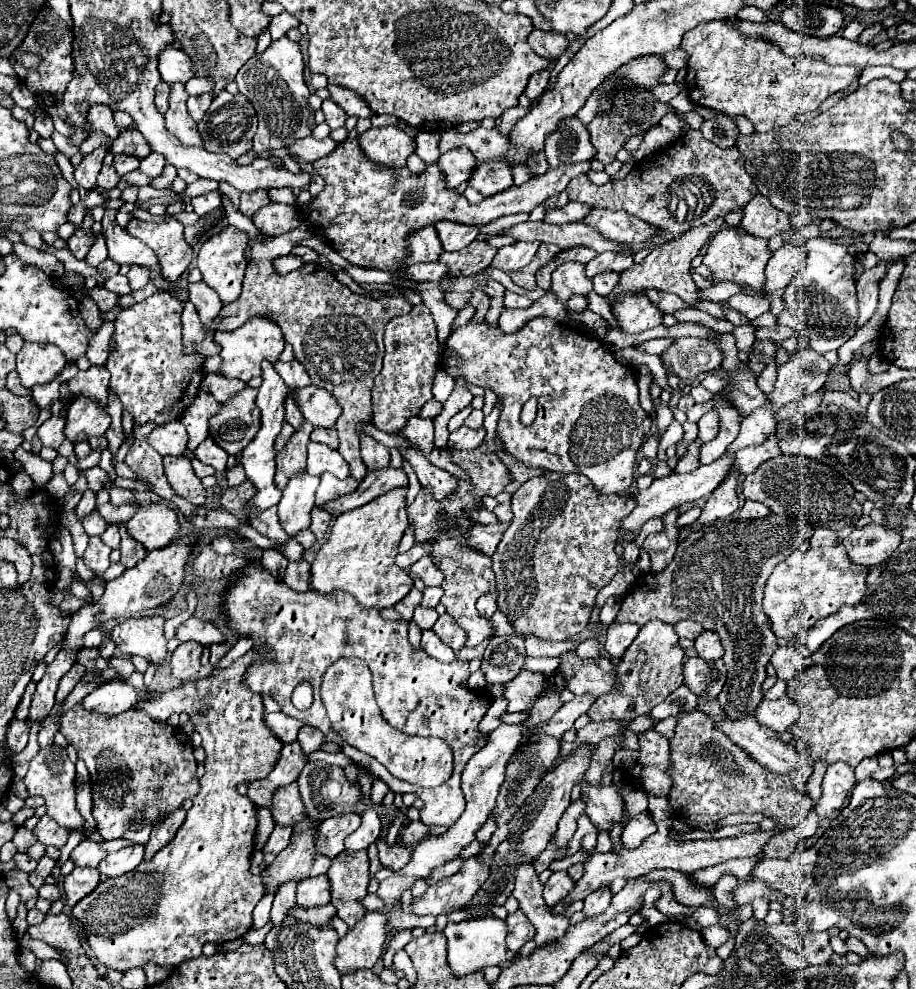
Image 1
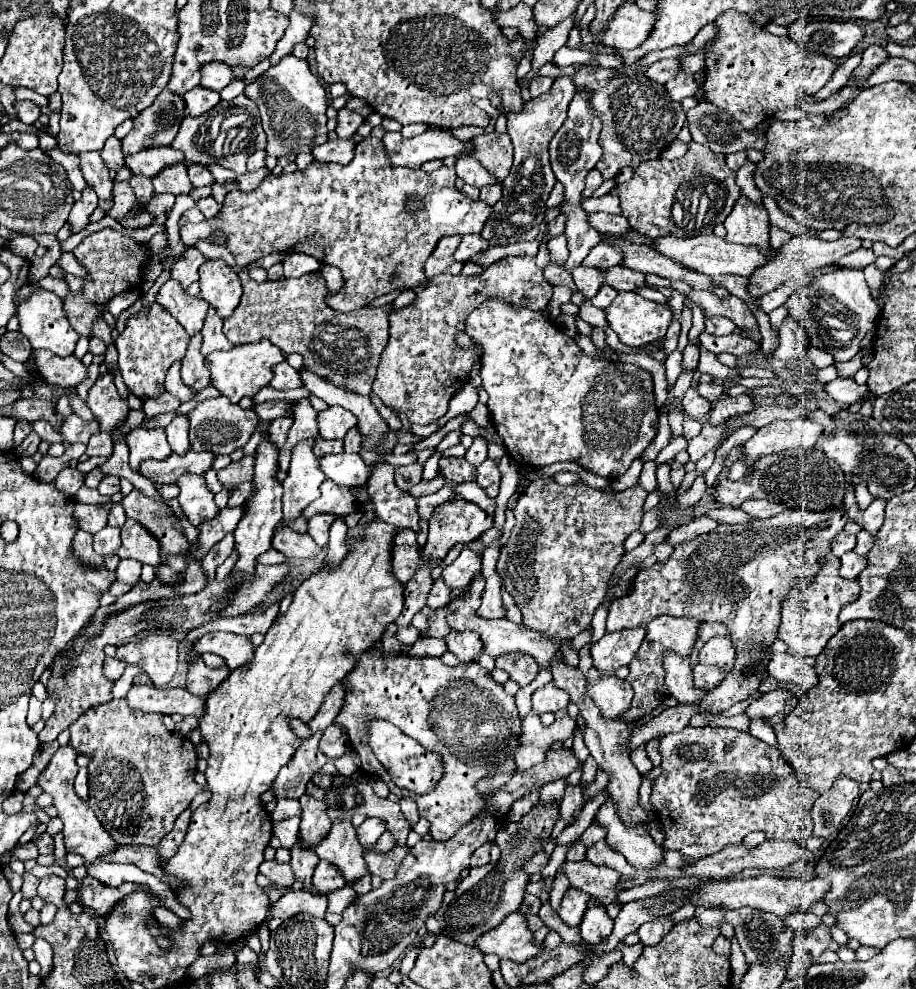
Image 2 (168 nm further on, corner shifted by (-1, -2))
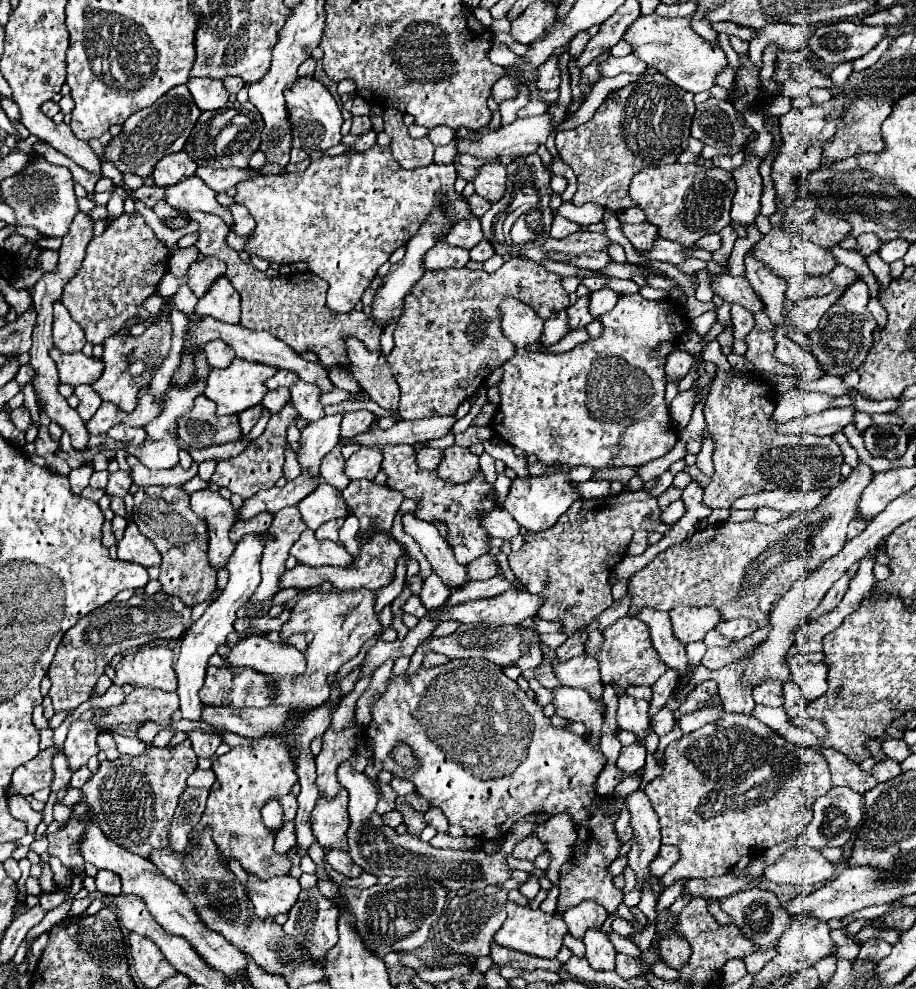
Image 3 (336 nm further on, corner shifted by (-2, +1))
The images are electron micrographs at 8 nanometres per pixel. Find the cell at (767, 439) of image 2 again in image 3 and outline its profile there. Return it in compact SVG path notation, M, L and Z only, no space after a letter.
M831 408L813 416L801 416L787 424L779 424L777 430L783 434L815 434L815 436L831 436L841 432L845 426L855 424L855 408Z

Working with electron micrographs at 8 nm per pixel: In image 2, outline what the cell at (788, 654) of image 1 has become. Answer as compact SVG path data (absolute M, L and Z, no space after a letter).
M774 653L768 663L768 675L776 681L786 681L810 689L816 685L816 671L802 657L790 653Z

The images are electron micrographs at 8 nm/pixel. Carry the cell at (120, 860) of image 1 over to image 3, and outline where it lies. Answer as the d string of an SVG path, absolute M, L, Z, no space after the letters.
M99 870L99 874L95 876L95 884L97 884L97 892L101 894L117 894L121 892L121 880L115 872L109 872L109 870Z

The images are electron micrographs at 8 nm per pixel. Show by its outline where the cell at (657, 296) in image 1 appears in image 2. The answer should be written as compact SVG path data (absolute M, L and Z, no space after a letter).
M616 265L612 269L608 269L606 273L606 285L612 285L616 287L618 291L634 291L638 287L646 287L646 281L644 281L644 273L640 271L632 271L632 269L626 269L622 265Z

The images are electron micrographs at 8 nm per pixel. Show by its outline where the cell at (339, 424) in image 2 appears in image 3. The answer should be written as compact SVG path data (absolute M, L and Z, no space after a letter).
M369 410L347 412L345 420L341 422L341 438L353 438L361 432L367 432L373 422L375 422L375 414Z

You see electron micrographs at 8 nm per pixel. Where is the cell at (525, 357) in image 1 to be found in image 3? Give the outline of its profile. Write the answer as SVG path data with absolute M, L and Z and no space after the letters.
M509 298L501 304L501 330L515 344L517 354L501 366L501 404L499 412L491 420L491 428L507 444L521 448L527 454L537 454L539 462L547 464L547 478L515 478L504 502L504 509L527 531L539 532L551 528L571 504L579 500L581 495L573 488L573 482L569 478L571 468L581 464L593 468L643 466L655 458L669 454L679 438L675 426L671 434L671 418L665 402L667 358L651 356L651 352L663 342L677 342L689 330L685 308L669 298L653 302L653 338L645 326L639 326L637 322L627 322L627 318L621 318L623 314L617 310L619 308L601 316L603 330L607 332L603 332L597 340L587 340L585 344L579 344L565 354L547 354L525 350L525 346L535 344L543 332L543 320L533 312L533 308L521 304L515 298Z

